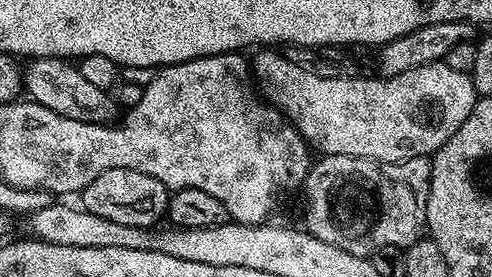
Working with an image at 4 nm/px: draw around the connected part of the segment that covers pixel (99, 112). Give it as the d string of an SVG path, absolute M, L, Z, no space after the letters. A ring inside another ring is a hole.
M33 58L23 67L22 90L31 101L50 108L70 120L111 123L117 117L118 103L105 87L90 84L82 77L79 65L67 58Z

